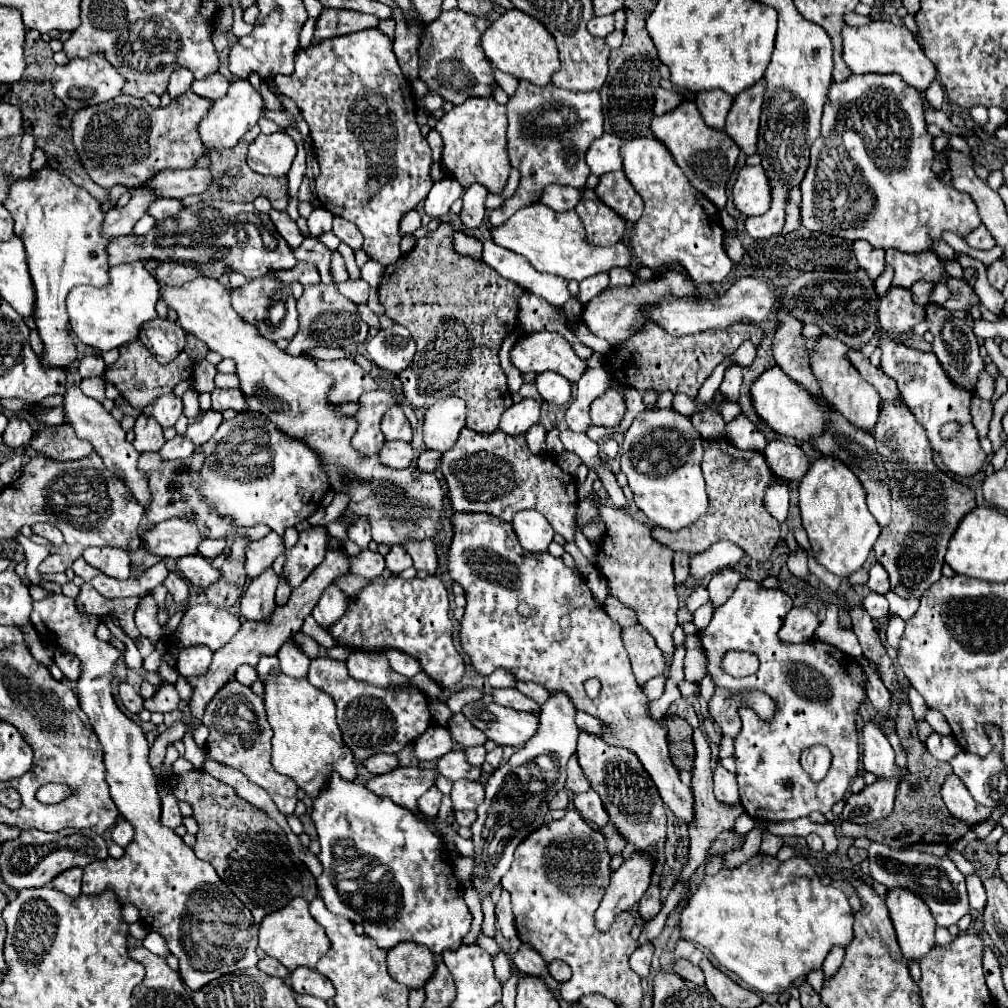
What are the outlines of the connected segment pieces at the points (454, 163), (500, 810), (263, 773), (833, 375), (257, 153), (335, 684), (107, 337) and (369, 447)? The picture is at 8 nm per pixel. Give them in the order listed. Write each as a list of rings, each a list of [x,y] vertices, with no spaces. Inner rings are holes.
[[[469,98],[465,104],[443,114],[435,130],[443,138],[443,166],[463,188],[481,184],[493,194],[503,190],[511,172],[505,152],[505,106],[493,98]]]
[[[553,692],[551,698],[541,706],[539,728],[523,748],[519,748],[505,764],[501,764],[485,784],[485,800],[477,808],[477,820],[471,824],[473,844],[475,844],[475,868],[471,876],[471,888],[479,898],[491,894],[499,884],[501,876],[509,870],[513,862],[513,852],[517,844],[533,830],[541,828],[549,808],[545,802],[557,790],[565,788],[565,764],[575,754],[577,746],[577,726],[575,726],[575,710],[569,704],[569,698],[563,692]]]
[[[237,680],[229,682],[205,708],[203,724],[209,728],[207,738],[207,756],[219,764],[231,766],[247,776],[249,782],[261,786],[269,794],[281,794],[281,796],[295,796],[297,784],[293,784],[287,776],[281,776],[273,772],[271,760],[269,760],[269,744],[273,730],[269,728],[263,700],[253,694],[251,688],[239,684]]]
[[[821,336],[819,344],[813,348],[813,372],[821,384],[825,400],[839,414],[843,414],[855,428],[873,432],[873,426],[879,416],[881,398],[877,396],[877,390],[871,384],[865,384],[865,380],[861,380],[861,374],[853,366],[849,366],[849,362],[845,360],[845,352],[849,352],[849,348],[845,348],[845,344],[841,344],[839,340],[833,340],[829,336]]]
[[[275,132],[271,136],[259,134],[253,144],[249,144],[247,164],[253,172],[285,176],[295,160],[297,144],[285,132]]]
[[[329,656],[317,658],[309,666],[307,680],[329,694],[337,706],[337,724],[343,732],[343,742],[351,748],[355,760],[365,760],[373,754],[397,754],[407,744],[411,744],[425,728],[431,724],[431,714],[427,708],[427,696],[411,686],[373,686],[353,680],[347,674],[347,666],[341,660]]]
[[[121,264],[109,270],[109,288],[73,288],[67,294],[69,324],[75,336],[93,350],[107,352],[137,338],[141,324],[157,318],[155,304],[159,300],[159,284],[145,270],[143,264]]]
[[[387,390],[367,392],[359,400],[361,410],[357,412],[357,434],[353,436],[353,448],[363,454],[377,454],[383,448],[381,416],[395,404],[395,398]]]

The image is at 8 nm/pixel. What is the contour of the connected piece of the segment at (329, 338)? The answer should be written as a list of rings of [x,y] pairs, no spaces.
[[[315,284],[305,288],[303,296],[297,300],[297,310],[299,310],[299,330],[287,346],[287,352],[291,356],[303,354],[305,350],[315,346],[343,348],[367,340],[369,326],[361,320],[357,306],[349,298],[341,296],[335,284]]]

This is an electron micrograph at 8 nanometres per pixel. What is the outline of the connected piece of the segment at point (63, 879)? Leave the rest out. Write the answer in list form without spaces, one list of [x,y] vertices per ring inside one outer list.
[[[69,868],[69,872],[57,876],[57,880],[53,880],[51,886],[71,898],[77,898],[81,894],[81,872],[81,868]]]

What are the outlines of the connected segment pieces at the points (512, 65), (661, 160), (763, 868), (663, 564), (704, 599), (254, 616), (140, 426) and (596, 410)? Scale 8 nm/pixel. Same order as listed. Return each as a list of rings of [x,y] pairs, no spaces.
[[[507,10],[495,20],[481,38],[485,56],[501,72],[515,76],[517,80],[527,80],[535,86],[545,86],[551,82],[551,74],[559,70],[559,54],[553,36],[543,24],[521,10]]]
[[[651,136],[625,142],[621,146],[621,158],[627,180],[645,202],[643,216],[637,220],[629,238],[629,246],[641,264],[655,274],[673,266],[683,266],[697,284],[723,282],[733,262],[723,248],[725,232],[715,204],[685,180],[681,168],[673,164],[673,156],[669,156],[661,144],[655,144]]]
[[[757,854],[737,868],[721,868],[715,876],[703,876],[679,922],[681,938],[707,948],[717,962],[735,972],[753,990],[775,994],[791,988],[799,976],[821,966],[833,944],[847,946],[853,940],[853,914],[847,896],[835,886],[823,886],[813,866],[795,856],[779,862],[773,856]]]
[[[605,506],[605,536],[602,551],[614,562],[607,562],[601,576],[607,580],[609,592],[623,604],[635,610],[639,624],[643,624],[655,638],[663,654],[675,652],[673,630],[677,626],[677,592],[673,582],[673,550],[659,546],[649,532],[649,526],[633,518],[625,510]]]
[[[695,588],[685,606],[687,606],[691,612],[695,612],[699,606],[703,606],[703,604],[707,604],[707,602],[709,602],[709,594],[705,592],[705,588]]]
[[[269,568],[269,572],[263,572],[261,576],[253,578],[239,604],[241,616],[245,620],[255,620],[255,622],[269,620],[269,616],[273,614],[273,608],[275,608],[277,584],[279,584],[279,578],[273,572],[273,568]]]
[[[141,414],[135,422],[135,440],[133,446],[139,452],[159,452],[161,446],[165,444],[163,440],[163,428],[157,424],[157,420],[147,418],[145,414]]]
[[[607,388],[603,396],[595,398],[591,402],[591,420],[597,426],[613,428],[617,426],[625,416],[625,394],[617,392],[613,388]]]

